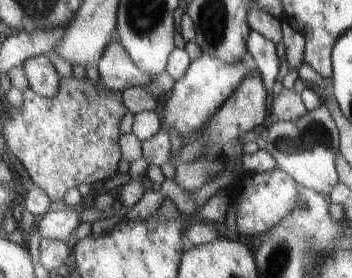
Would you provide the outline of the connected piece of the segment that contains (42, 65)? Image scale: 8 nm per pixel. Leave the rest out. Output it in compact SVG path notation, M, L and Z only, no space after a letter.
M48 55L30 58L24 64L30 87L42 97L53 98L60 91L62 76Z

